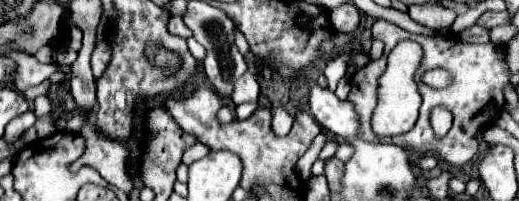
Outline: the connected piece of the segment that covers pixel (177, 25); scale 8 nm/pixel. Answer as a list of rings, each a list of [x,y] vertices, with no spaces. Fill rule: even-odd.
[[[170,17],[170,23],[168,23],[168,31],[174,33],[174,35],[180,35],[184,39],[192,37],[192,31],[184,25],[184,21],[180,17]]]

